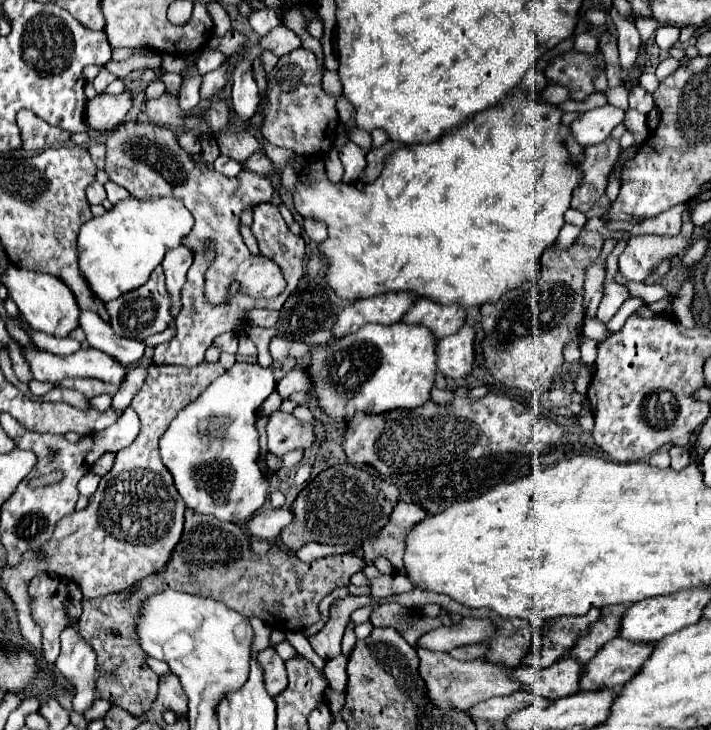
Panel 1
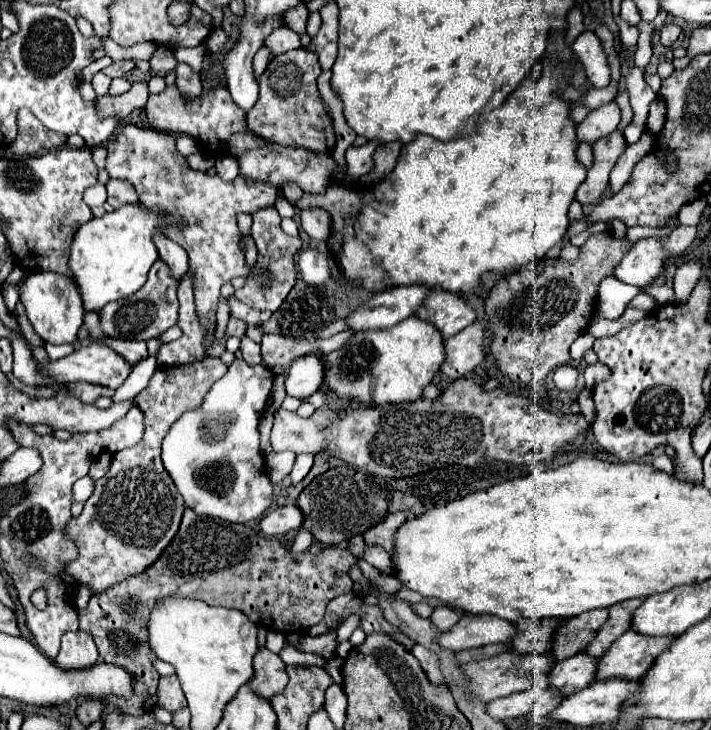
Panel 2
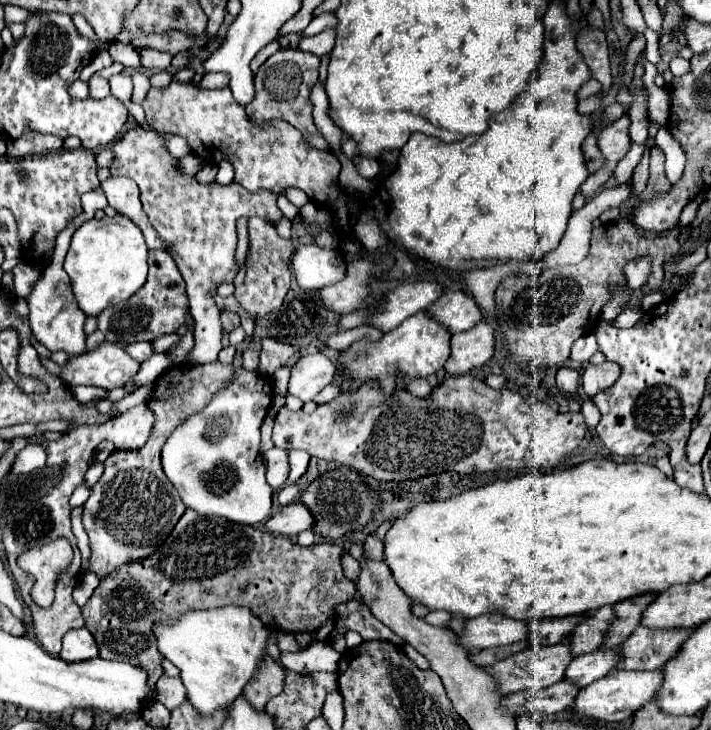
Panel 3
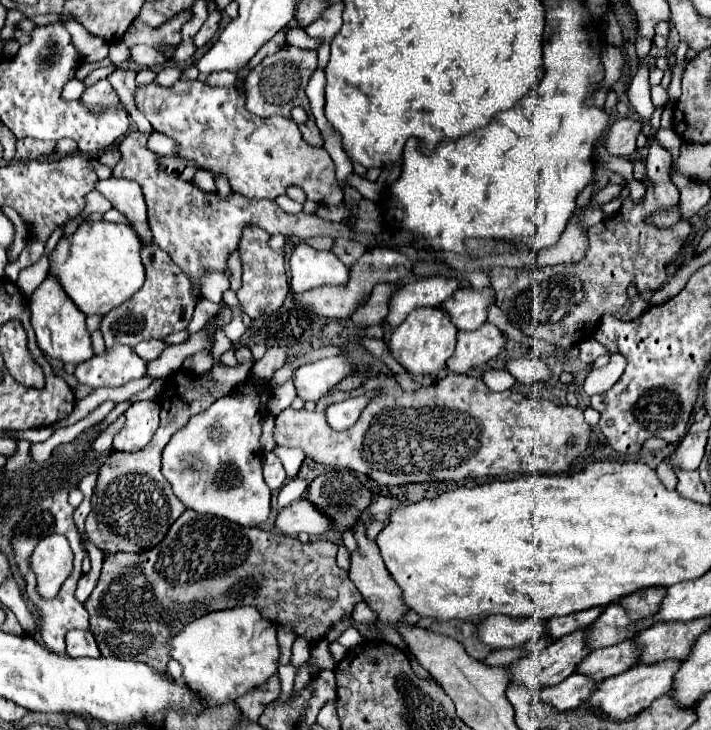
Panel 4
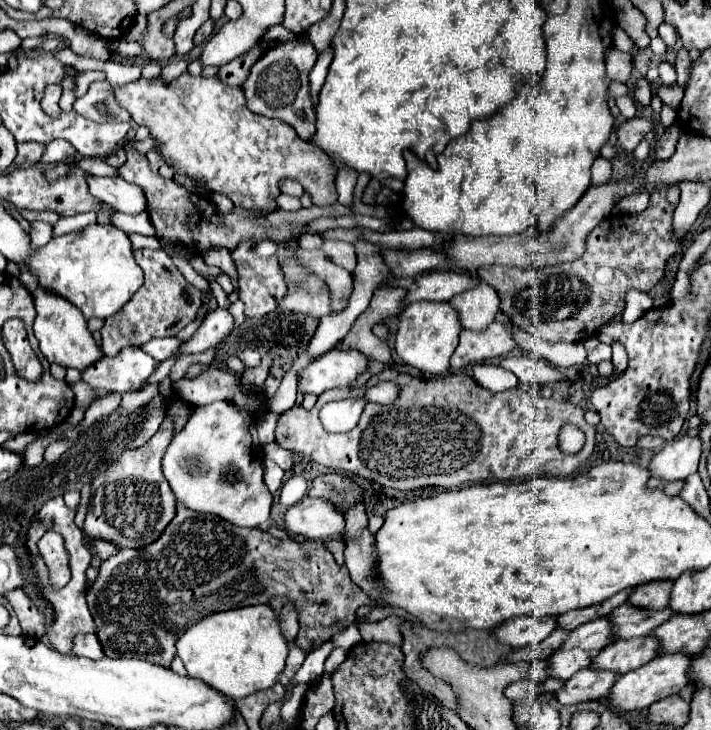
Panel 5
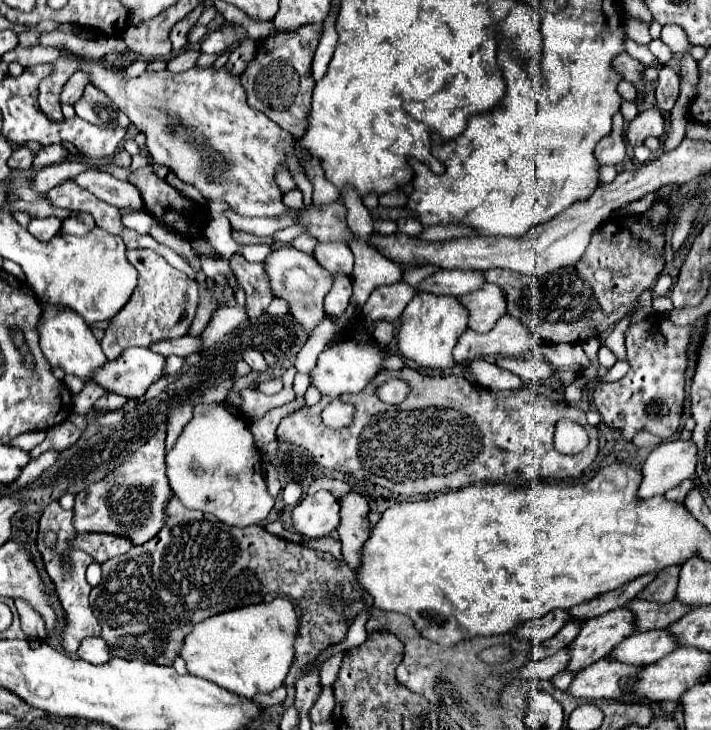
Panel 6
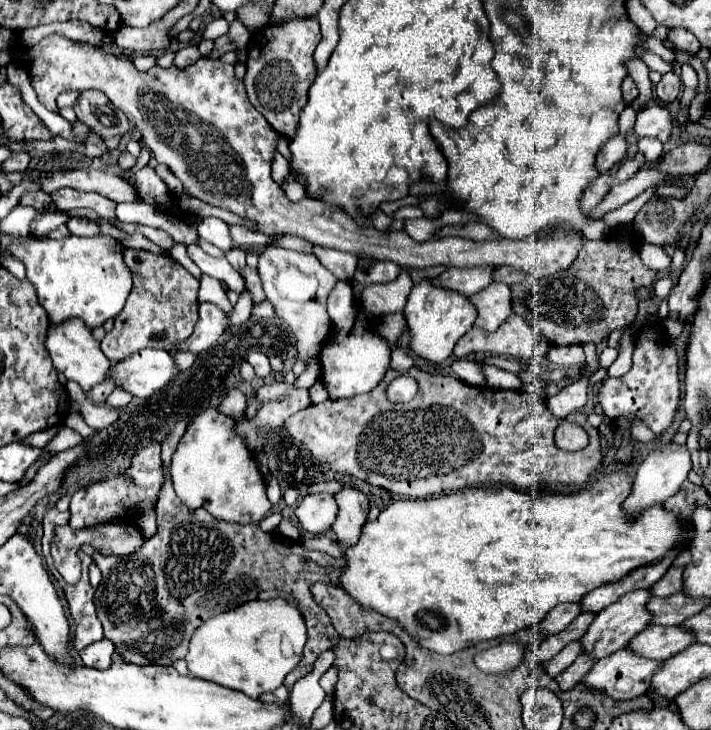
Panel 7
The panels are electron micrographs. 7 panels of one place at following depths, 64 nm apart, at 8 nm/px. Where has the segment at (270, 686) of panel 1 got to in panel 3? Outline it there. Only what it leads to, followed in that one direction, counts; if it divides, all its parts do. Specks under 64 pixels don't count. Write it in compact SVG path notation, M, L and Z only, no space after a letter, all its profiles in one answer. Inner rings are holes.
M270 654L264 656L264 664L256 670L256 676L244 686L244 696L250 700L254 708L264 708L266 702L274 696L278 696L284 688L284 668L280 662L276 662Z

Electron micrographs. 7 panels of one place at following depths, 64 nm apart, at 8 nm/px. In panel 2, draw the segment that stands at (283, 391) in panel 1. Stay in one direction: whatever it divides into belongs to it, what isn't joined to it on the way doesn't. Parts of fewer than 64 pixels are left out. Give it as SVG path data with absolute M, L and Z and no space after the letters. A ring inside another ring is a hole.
M310 354L310 356L302 356L298 360L292 362L290 370L286 372L286 394L288 396L296 396L296 398L306 398L310 394L314 394L316 390L320 390L324 382L324 366L320 356Z

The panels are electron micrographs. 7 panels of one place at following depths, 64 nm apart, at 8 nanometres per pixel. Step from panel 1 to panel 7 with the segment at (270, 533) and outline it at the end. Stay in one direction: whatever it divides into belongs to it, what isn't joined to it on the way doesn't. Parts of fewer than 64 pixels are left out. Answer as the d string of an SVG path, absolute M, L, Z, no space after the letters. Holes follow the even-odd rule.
M318 492L318 494L308 494L300 502L294 514L306 532L322 534L332 528L338 514L338 506L332 494Z

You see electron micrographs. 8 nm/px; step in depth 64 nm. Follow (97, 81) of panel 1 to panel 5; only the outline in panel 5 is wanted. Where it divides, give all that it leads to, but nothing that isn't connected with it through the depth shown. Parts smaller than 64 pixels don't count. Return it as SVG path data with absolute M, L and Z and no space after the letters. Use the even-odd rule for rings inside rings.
M108 82L90 84L88 92L74 102L74 108L78 114L94 122L108 122L108 120L128 122L130 120L128 110L116 104L116 96L112 96L112 88Z

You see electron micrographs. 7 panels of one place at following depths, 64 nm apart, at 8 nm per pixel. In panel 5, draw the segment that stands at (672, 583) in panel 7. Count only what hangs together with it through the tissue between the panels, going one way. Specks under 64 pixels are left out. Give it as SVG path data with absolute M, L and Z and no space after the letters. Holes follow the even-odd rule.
M648 582L638 586L630 594L628 604L634 604L638 608L648 608L648 610L660 610L668 606L670 590L672 590L672 582Z

